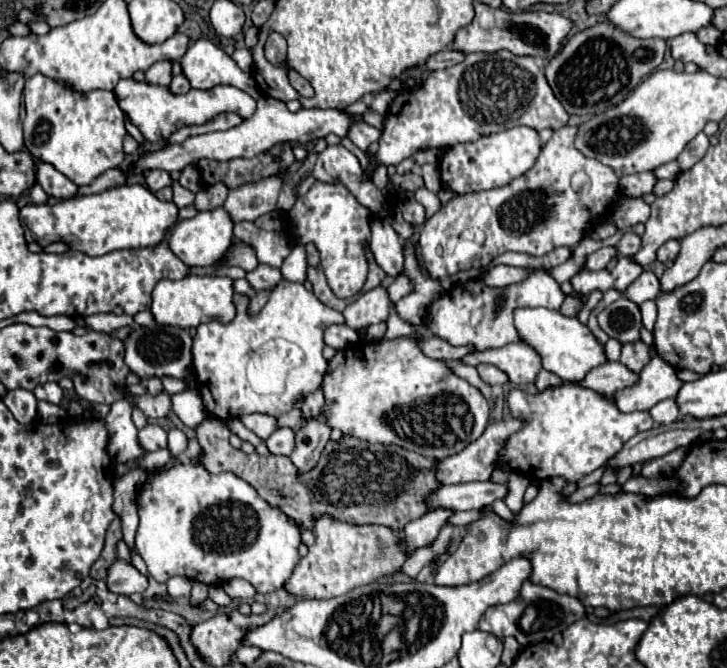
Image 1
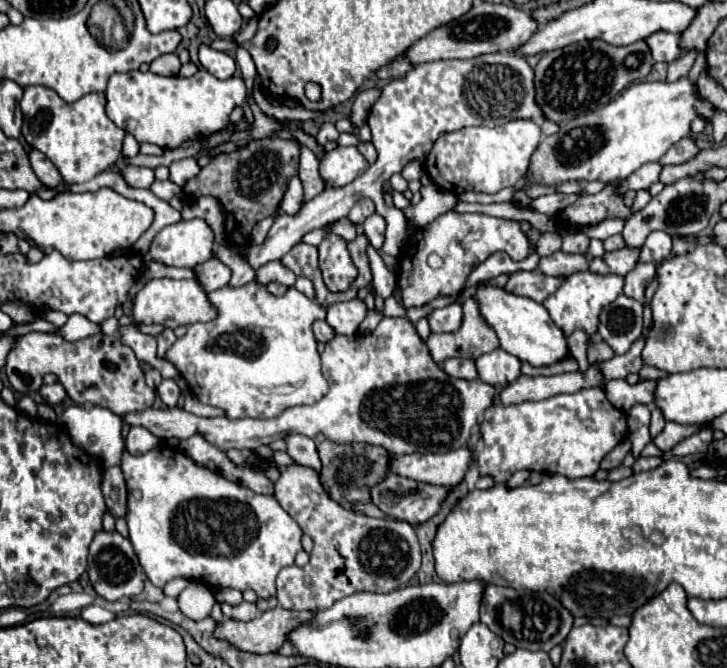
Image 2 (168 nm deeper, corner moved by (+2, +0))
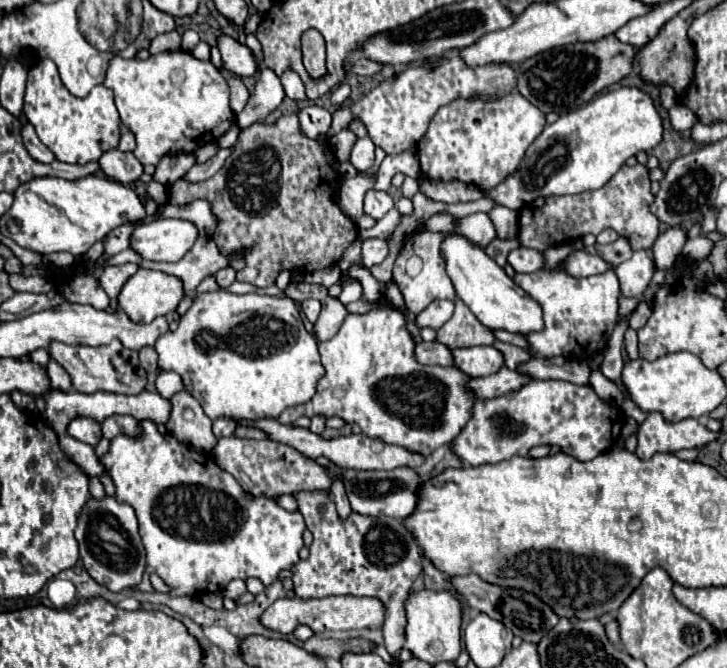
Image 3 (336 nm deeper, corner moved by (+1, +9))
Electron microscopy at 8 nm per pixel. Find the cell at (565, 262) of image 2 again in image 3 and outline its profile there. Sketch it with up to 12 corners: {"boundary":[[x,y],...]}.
{"boundary":[[521,246],[507,262],[515,272],[543,270],[545,256]]}

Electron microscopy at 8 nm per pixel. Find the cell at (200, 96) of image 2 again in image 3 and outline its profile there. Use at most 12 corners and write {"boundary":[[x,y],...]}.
{"boundary":[[187,52],[115,56],[103,82],[135,156],[225,134],[223,74]]}

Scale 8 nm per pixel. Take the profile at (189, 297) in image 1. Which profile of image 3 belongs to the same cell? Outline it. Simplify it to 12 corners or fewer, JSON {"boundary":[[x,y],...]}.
{"boundary":[[139,268],[119,294],[133,322],[177,310],[183,282]]}

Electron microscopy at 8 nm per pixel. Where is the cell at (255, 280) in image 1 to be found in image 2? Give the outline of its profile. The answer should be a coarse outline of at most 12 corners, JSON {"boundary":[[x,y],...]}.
{"boundary":[[224,245],[214,253],[232,269],[228,287],[254,281],[254,269]]}

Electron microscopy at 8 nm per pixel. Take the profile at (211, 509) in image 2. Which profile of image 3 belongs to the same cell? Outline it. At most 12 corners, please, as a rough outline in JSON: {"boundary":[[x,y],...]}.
{"boundary":[[155,424],[101,462],[173,588],[271,586],[301,512]]}

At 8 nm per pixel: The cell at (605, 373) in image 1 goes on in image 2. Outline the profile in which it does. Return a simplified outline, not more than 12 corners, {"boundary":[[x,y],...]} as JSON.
{"boundary":[[596,365],[586,373],[520,375],[502,389],[502,405],[542,401],[604,385]]}

